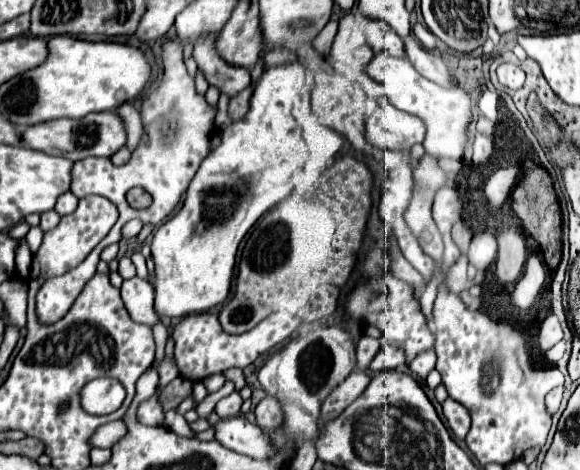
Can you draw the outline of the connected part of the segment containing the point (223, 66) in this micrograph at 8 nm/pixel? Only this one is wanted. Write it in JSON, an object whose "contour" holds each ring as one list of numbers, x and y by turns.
{"contour":[[215,36,213,38,201,38,195,44,193,58,195,58,199,70,203,72,205,80,209,82,209,86,215,86,221,94,233,98,251,84,249,70,229,66,225,60,221,60,215,52,213,42,215,42]]}

